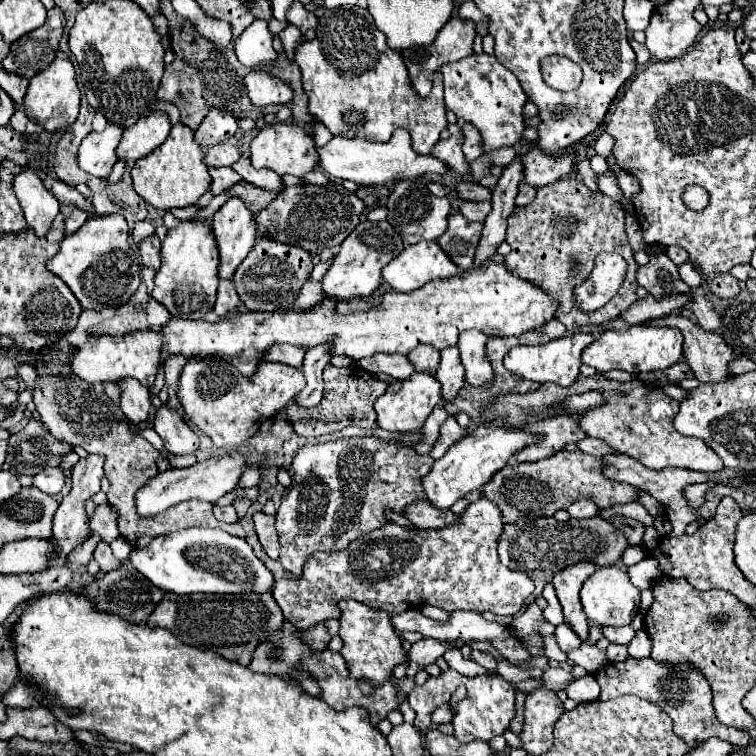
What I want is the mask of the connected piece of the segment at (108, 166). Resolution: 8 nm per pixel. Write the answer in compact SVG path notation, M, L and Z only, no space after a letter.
M108 123L104 131L88 133L78 149L78 165L94 175L94 177L108 177L114 163L118 161L118 143L122 139L124 127Z

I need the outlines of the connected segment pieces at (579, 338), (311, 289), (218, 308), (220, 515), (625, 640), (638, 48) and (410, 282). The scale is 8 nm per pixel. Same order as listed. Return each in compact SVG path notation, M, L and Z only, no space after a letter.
M574 333L568 337L560 337L554 341L548 341L544 345L520 345L514 347L506 353L504 357L504 365L506 369L510 369L512 373L518 373L520 377L526 377L530 381L538 381L538 383L546 383L552 381L556 385L568 387L576 381L576 377L580 375L580 353L586 345L590 345L594 341L594 337L590 333Z
M306 279L306 283L302 285L300 293L298 293L298 299L294 301L294 311L308 311L308 309L314 309L318 303L322 303L324 299L328 299L330 295L324 293L322 289L322 283L320 281L312 281L312 279Z
M222 279L220 285L218 285L218 299L216 299L216 305L214 305L214 311L216 315L228 315L232 311L236 311L240 307L240 297L236 293L236 287L234 287L234 281L232 279Z
M214 505L214 515L218 521L224 521L224 523L236 523L238 521L238 515L236 515L236 509L232 505L228 507L220 507L220 505Z
M626 625L626 627L602 627L602 635L604 635L610 643L628 645L628 643L634 639L636 629L632 629L630 625Z
M630 41L630 45L632 45L632 49L634 49L634 53L636 53L636 63L638 65L646 65L648 61L650 61L650 51L646 49L646 45L642 45L642 43L638 43L638 41Z
M420 241L406 247L390 265L384 269L384 281L394 291L410 293L420 289L434 279L458 277L462 271L454 265L436 241Z

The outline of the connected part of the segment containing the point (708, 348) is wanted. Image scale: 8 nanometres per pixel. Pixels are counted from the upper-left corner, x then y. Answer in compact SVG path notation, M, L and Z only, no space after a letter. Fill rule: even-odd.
M678 313L660 317L660 319L652 319L646 325L650 325L650 323L678 327L682 331L684 357L686 357L688 365L692 367L698 381L710 383L710 381L730 379L726 365L730 359L734 359L734 353L718 333L704 331L700 325L696 325L694 321L690 321Z

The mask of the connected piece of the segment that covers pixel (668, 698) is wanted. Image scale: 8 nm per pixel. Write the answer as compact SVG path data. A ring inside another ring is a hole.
M628 657L624 663L606 665L606 669L596 673L596 679L602 687L602 693L600 693L602 701L610 701L610 699L616 699L622 695L636 695L640 699L654 701L656 705L666 709L666 713L674 721L674 733L688 747L702 745L710 737L718 737L722 741L734 745L736 749L748 747L750 737L746 731L724 727L718 721L716 711L712 707L712 689L708 685L706 677L702 677L700 673L696 673L696 669L690 669L688 665L658 665L650 657L646 657L646 659Z

